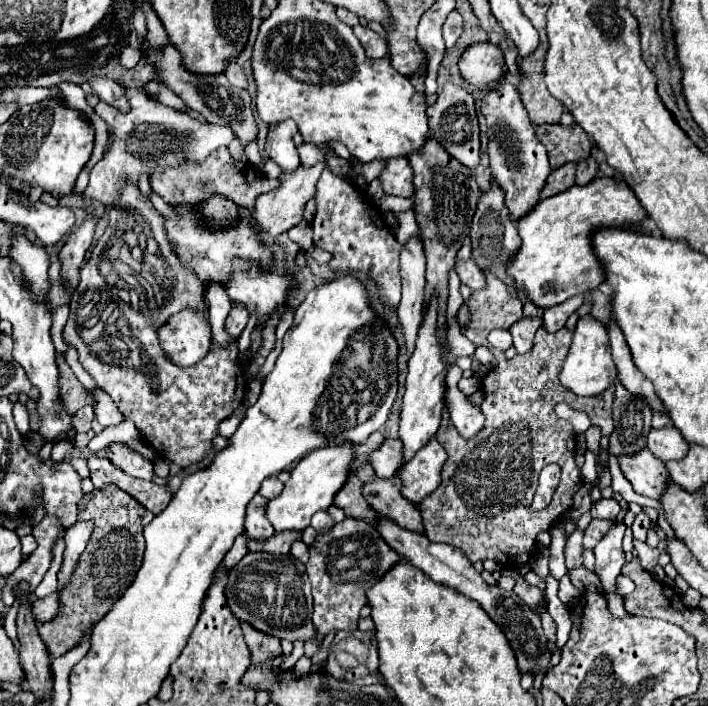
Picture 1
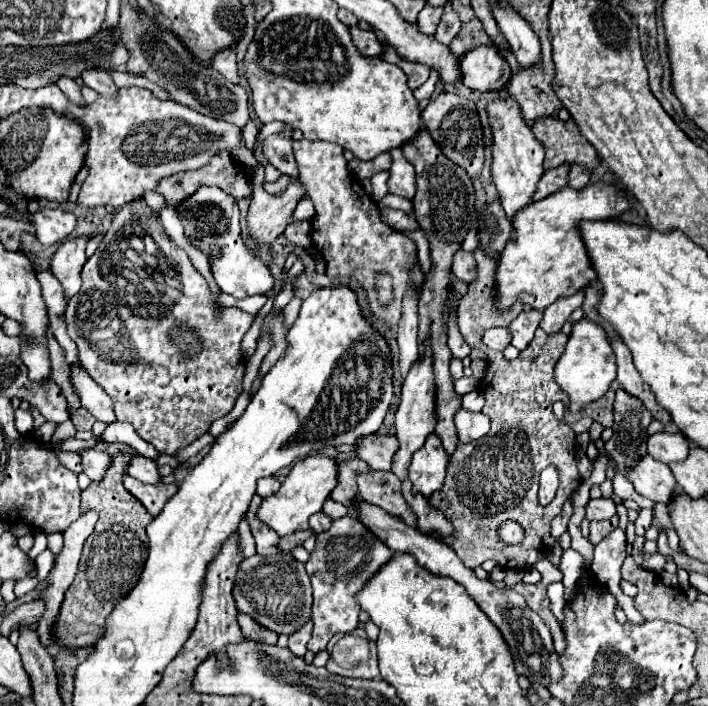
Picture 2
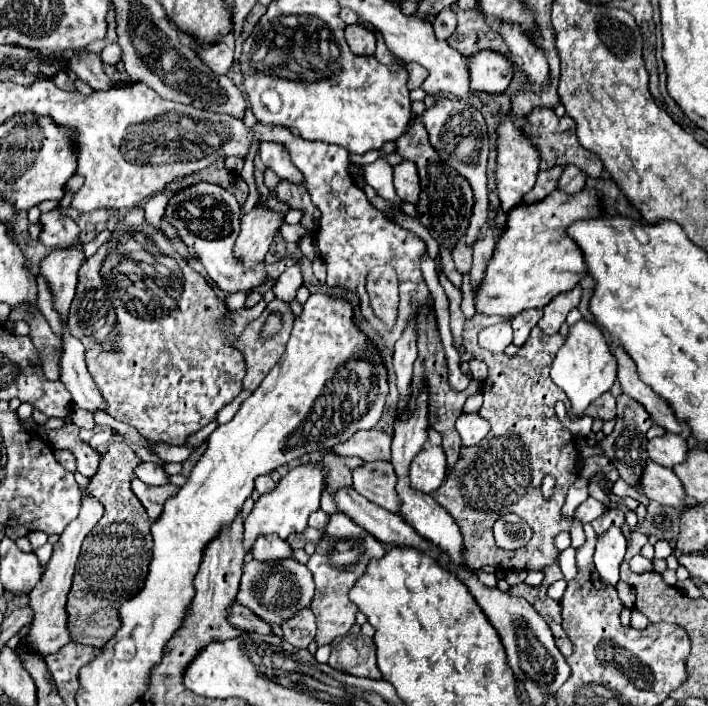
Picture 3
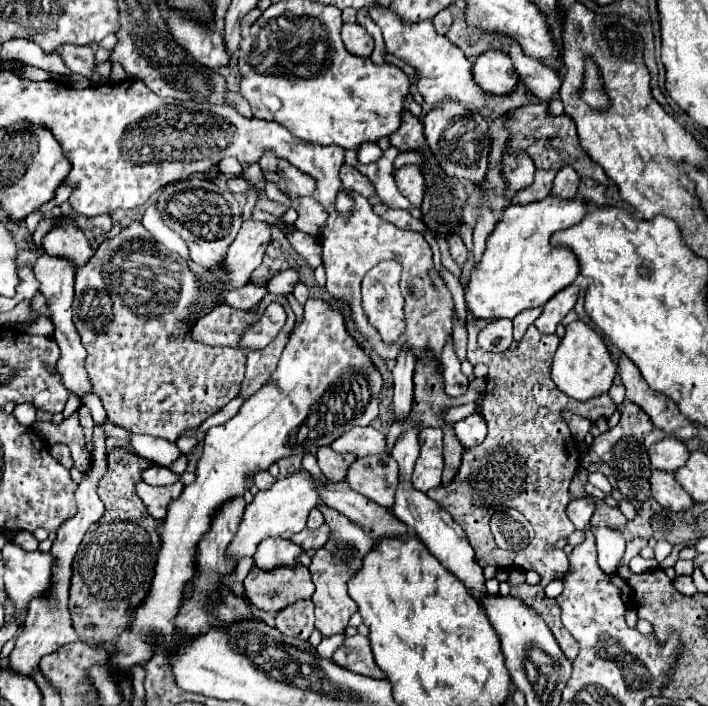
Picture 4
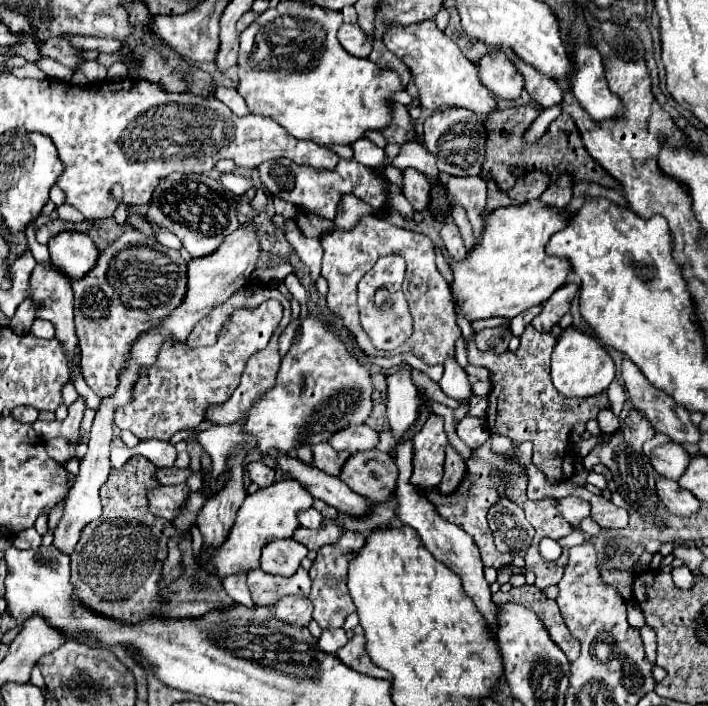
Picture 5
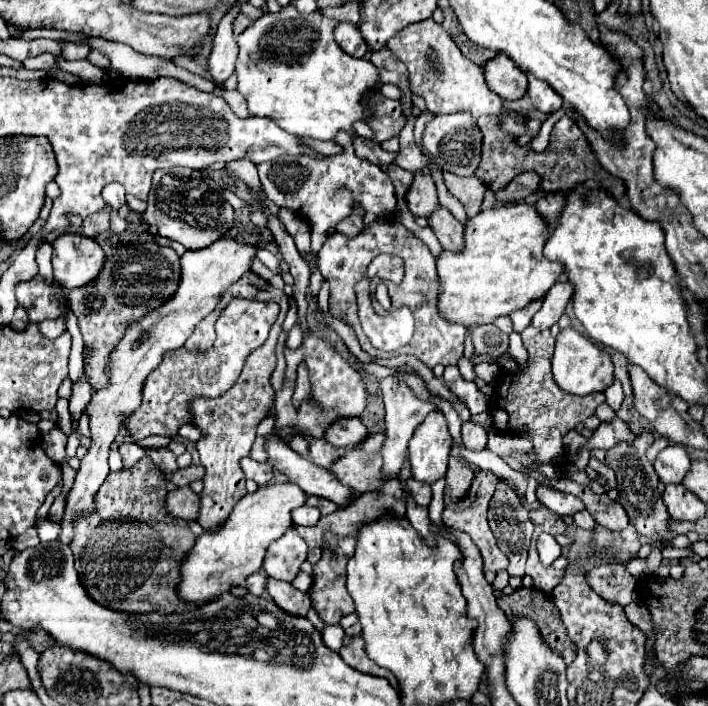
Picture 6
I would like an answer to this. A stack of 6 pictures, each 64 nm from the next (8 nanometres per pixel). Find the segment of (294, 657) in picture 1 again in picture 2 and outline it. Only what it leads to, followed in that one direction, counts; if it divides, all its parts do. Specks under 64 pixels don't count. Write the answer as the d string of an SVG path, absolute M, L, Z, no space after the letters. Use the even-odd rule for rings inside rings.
M308 620L302 628L298 628L292 636L288 636L288 648L296 654L296 656L304 656L306 654L306 644L312 638L312 620Z

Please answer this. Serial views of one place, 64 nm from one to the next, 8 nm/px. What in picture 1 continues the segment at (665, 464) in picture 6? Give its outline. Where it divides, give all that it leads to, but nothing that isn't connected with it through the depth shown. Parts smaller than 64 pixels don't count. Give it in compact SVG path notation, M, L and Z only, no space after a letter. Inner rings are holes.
M670 426L670 428L660 428L660 430L650 430L648 434L648 450L662 462L670 460L682 460L688 452L688 442L680 436L680 430Z

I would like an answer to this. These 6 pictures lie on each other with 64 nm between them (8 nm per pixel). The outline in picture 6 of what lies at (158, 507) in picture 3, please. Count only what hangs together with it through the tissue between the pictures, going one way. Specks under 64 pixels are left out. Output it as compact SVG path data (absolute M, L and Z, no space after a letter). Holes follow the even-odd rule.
M190 486L176 488L166 496L166 508L176 518L184 520L198 520L200 516L200 494L192 492Z

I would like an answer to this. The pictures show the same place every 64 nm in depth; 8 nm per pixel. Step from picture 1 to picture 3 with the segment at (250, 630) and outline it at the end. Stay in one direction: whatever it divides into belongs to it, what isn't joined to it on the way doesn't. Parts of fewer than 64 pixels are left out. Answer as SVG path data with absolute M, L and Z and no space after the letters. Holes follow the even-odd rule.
M232 602L228 606L228 620L236 626L236 628L242 628L242 630L256 630L260 634L268 634L270 632L270 626L264 624L262 618L258 618L250 608L244 608L240 602Z

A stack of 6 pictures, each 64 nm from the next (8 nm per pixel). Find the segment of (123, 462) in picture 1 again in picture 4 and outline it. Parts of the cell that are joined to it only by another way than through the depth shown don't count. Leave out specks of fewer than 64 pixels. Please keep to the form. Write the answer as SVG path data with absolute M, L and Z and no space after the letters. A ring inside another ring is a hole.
M152 466L144 472L144 482L154 484L154 486L166 486L166 484L174 484L180 480L180 474L172 472L170 468L162 468L162 466Z

